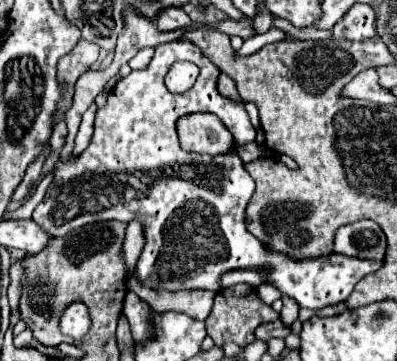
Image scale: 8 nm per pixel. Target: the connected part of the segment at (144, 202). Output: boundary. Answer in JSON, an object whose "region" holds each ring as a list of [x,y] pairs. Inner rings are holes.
{"region":[[[173,41],[159,45],[155,49],[155,57],[149,63],[147,69],[131,71],[131,75],[123,77],[115,89],[109,93],[105,105],[97,111],[95,119],[95,133],[91,137],[89,147],[81,155],[71,155],[67,161],[57,161],[53,171],[53,181],[47,187],[45,199],[35,207],[33,221],[45,227],[51,237],[63,237],[69,231],[83,227],[85,221],[105,221],[105,219],[121,219],[131,221],[139,219],[145,225],[145,249],[137,263],[137,275],[141,277],[143,285],[153,287],[155,291],[191,291],[191,289],[205,289],[205,291],[219,291],[221,289],[221,275],[227,271],[243,269],[247,265],[269,265],[267,281],[275,283],[279,291],[287,297],[293,297],[299,307],[307,309],[321,309],[327,305],[341,303],[349,297],[355,283],[361,281],[365,275],[375,273],[381,267],[381,261],[369,261],[369,259],[357,259],[333,253],[329,257],[321,259],[291,259],[289,255],[273,253],[269,251],[259,239],[249,235],[245,227],[245,207],[255,191],[255,181],[245,171],[241,159],[237,153],[227,155],[199,155],[199,153],[187,153],[179,145],[175,123],[179,117],[189,113],[215,113],[225,127],[233,133],[235,143],[243,145],[255,139],[255,129],[249,121],[249,115],[241,101],[231,101],[227,97],[221,97],[217,91],[217,67],[201,55],[199,47],[193,47],[189,41]],[[175,61],[191,61],[199,67],[199,77],[195,85],[181,93],[169,93],[163,79],[169,71],[169,67]]]}

